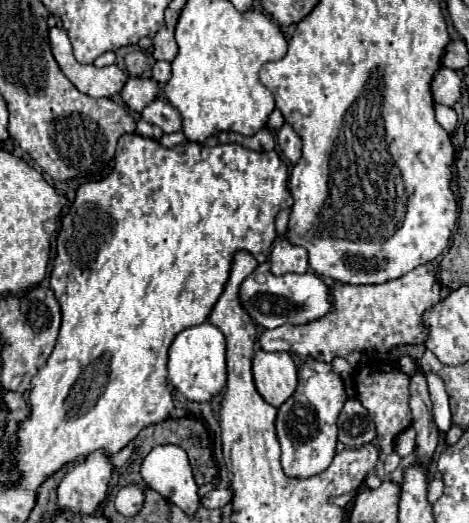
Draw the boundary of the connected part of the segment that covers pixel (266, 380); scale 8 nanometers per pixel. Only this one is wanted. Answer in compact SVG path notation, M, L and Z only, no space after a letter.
M256 351L252 373L258 393L274 407L280 407L296 389L298 369L290 353Z

